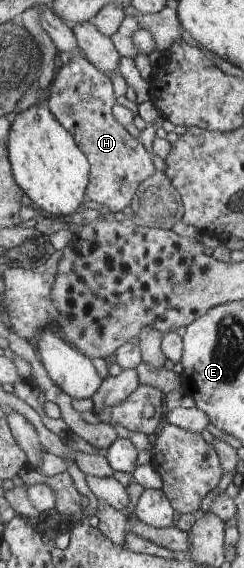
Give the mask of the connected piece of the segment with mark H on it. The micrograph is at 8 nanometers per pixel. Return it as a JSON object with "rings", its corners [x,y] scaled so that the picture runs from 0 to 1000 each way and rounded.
{"rings":[[[299,92],[270,114],[238,116],[230,139],[201,155],[189,183],[234,211],[307,239],[316,254],[373,285],[377,317],[352,345],[406,363],[430,361],[455,375],[533,363],[545,345],[594,317],[643,303],[627,275],[561,243],[545,243],[463,197],[484,169],[463,162],[447,134],[357,100]]]}

